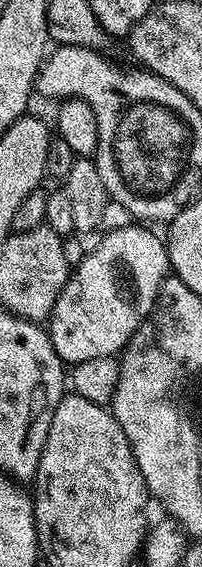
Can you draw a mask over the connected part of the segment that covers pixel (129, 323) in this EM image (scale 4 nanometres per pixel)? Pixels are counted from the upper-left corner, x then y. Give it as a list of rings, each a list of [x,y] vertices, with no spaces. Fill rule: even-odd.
[[[132,224],[120,230],[106,231],[102,235],[104,238],[86,251],[79,266],[70,271],[49,319],[51,343],[64,364],[93,360],[97,356],[116,357],[154,310],[161,284],[169,276],[169,263],[164,239],[151,230],[154,229],[143,224]]]

